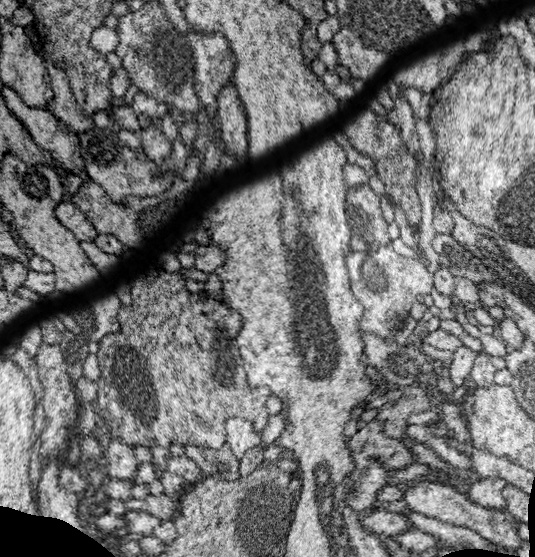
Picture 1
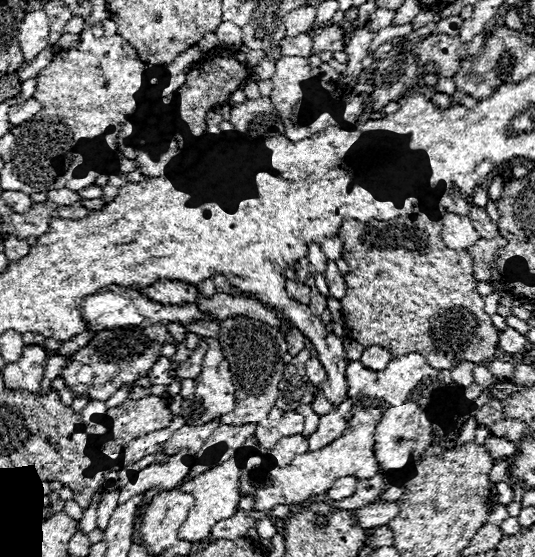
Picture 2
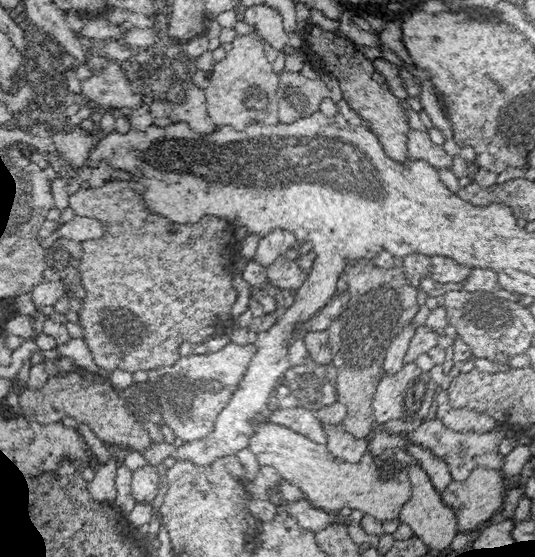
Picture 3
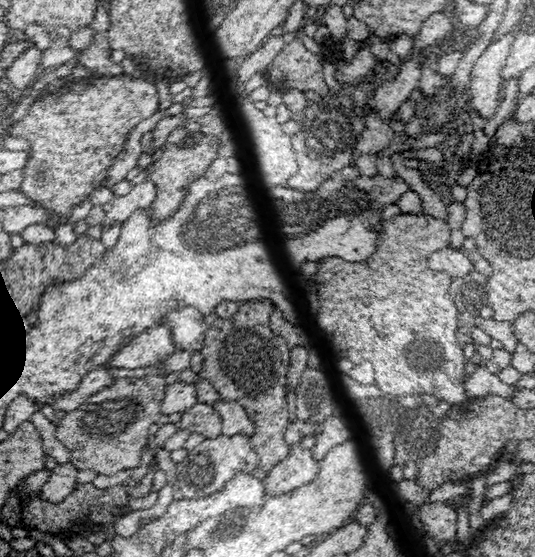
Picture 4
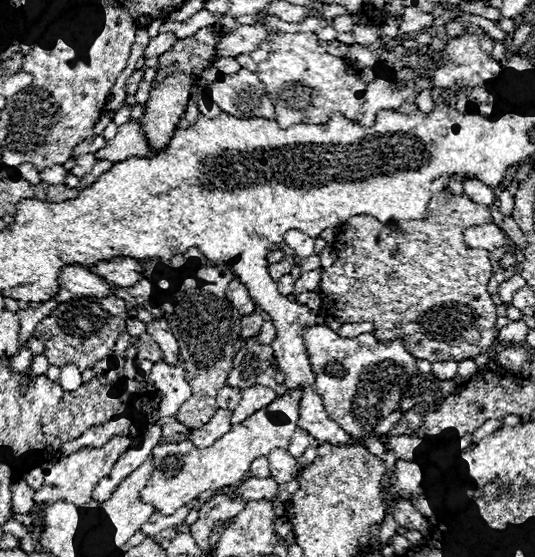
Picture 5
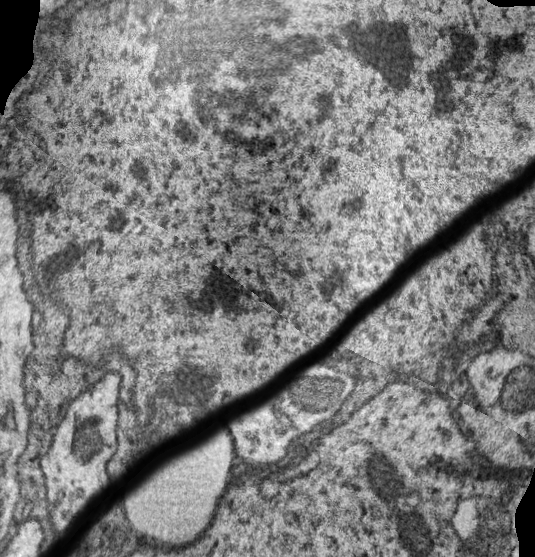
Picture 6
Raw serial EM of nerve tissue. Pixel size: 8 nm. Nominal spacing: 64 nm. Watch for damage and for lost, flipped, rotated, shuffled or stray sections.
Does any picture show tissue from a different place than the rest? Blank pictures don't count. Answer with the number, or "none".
6

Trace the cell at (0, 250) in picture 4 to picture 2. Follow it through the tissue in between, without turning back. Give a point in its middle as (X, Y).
(18, 203)

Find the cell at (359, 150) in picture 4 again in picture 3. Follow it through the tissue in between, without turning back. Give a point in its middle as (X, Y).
(109, 89)

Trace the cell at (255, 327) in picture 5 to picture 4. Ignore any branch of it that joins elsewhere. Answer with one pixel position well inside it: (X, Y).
(298, 362)

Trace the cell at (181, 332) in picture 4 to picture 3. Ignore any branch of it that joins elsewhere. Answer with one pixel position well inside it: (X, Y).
(416, 267)

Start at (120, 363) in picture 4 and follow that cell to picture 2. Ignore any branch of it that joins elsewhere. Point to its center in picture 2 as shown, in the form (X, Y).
(172, 293)

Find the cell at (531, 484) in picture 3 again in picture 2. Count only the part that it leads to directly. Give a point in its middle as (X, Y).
(21, 443)

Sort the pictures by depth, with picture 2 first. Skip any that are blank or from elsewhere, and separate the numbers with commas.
2, 1, 5, 3, 4

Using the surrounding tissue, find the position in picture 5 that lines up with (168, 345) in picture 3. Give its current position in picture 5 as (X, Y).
(389, 329)

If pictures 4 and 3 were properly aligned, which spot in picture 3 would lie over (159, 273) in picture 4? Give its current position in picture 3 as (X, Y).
(423, 221)

